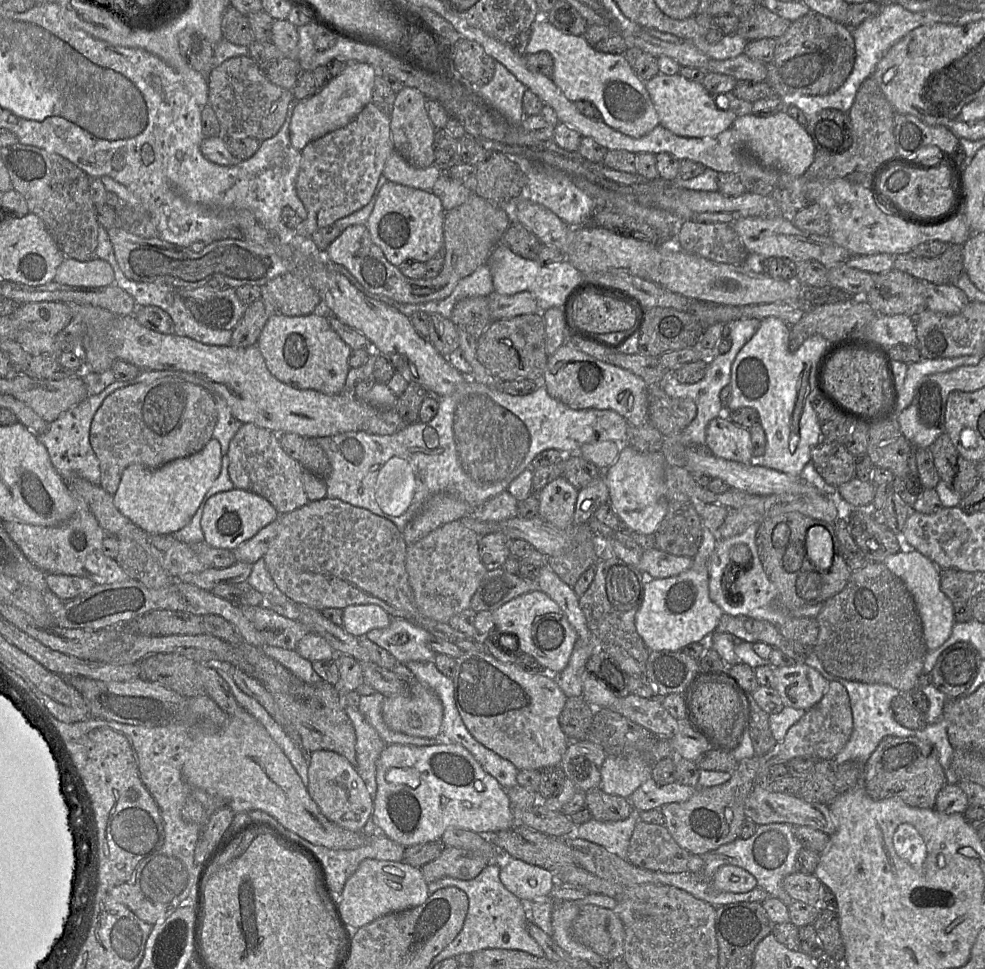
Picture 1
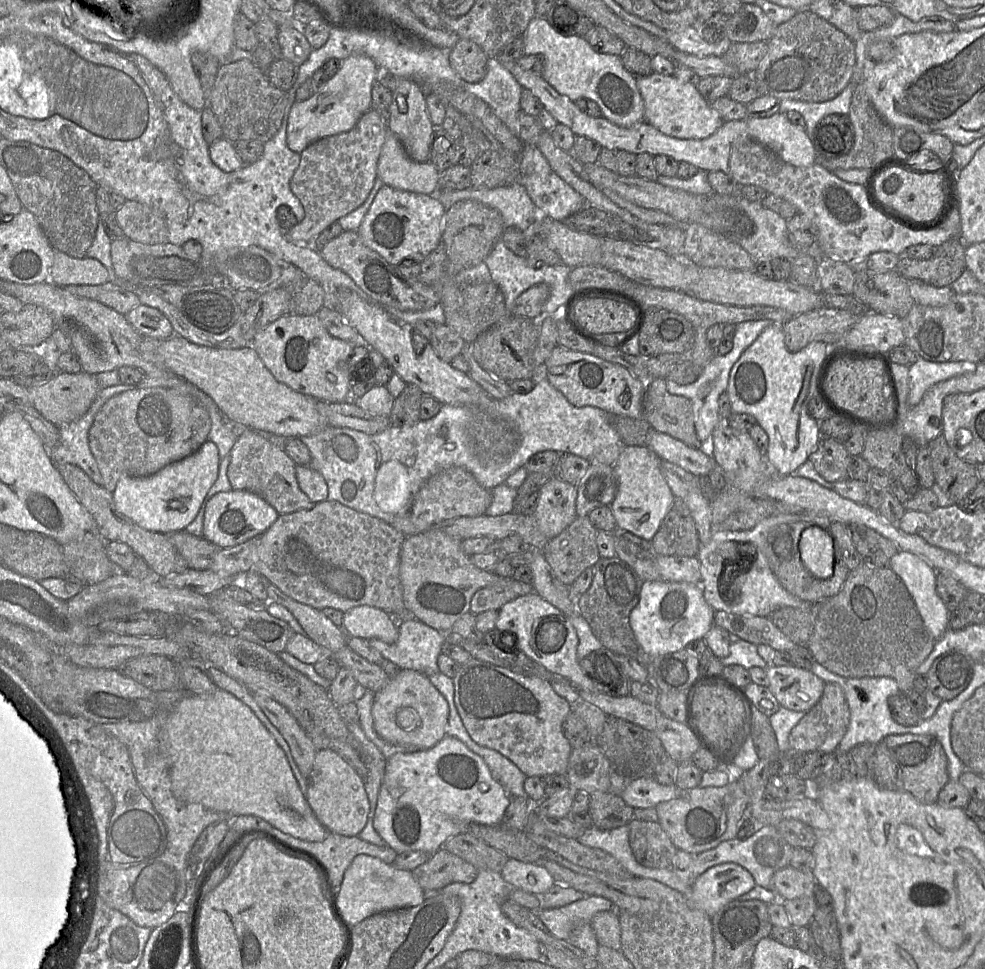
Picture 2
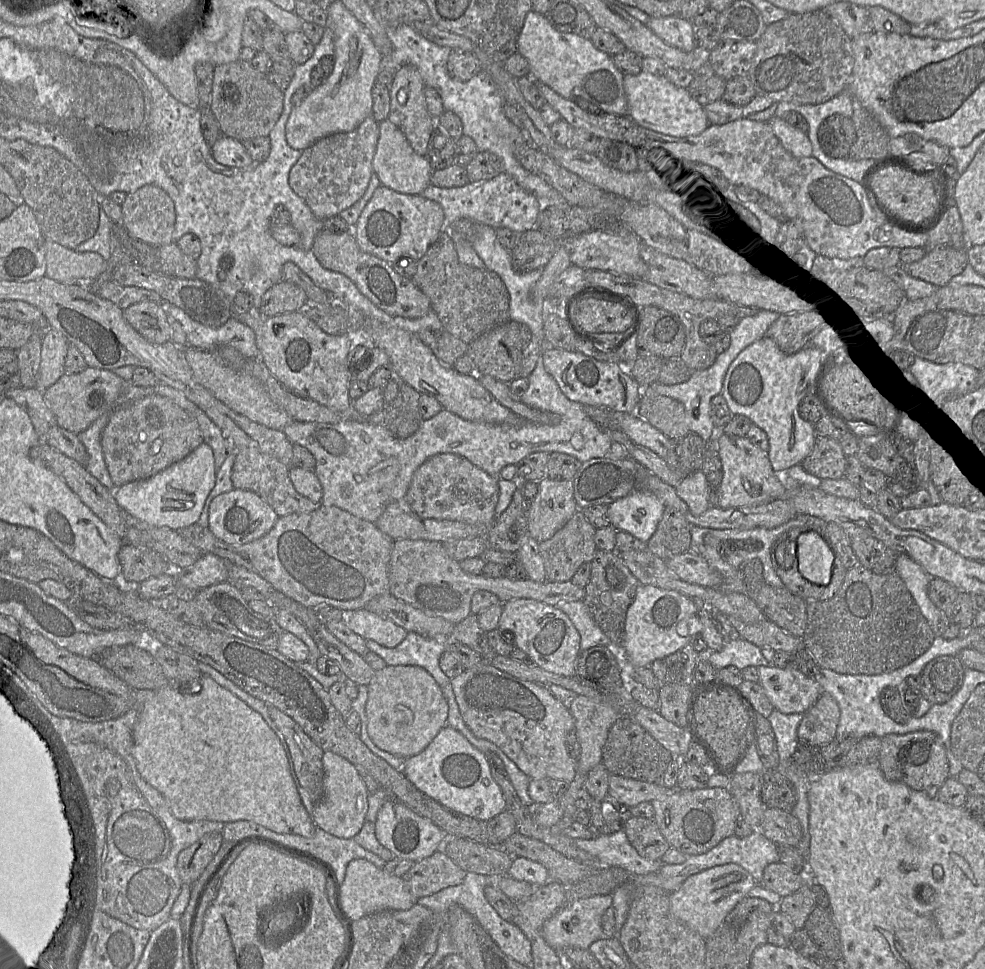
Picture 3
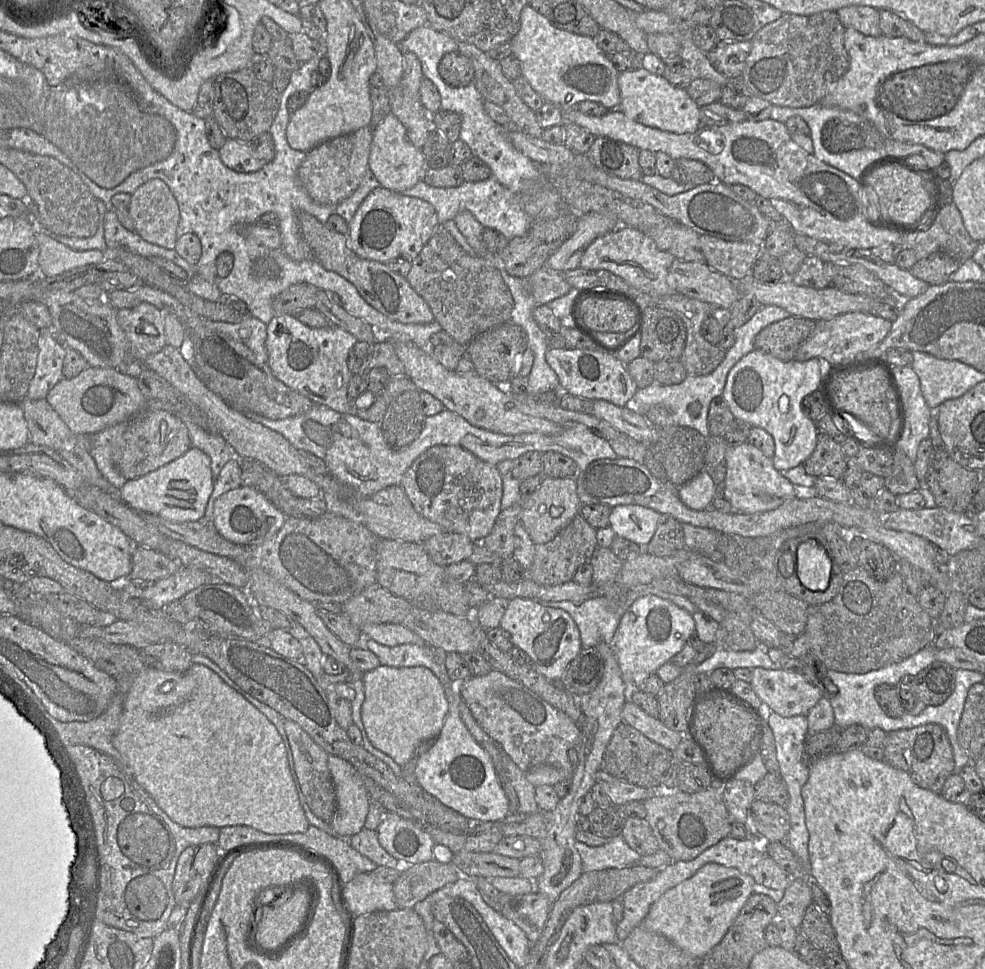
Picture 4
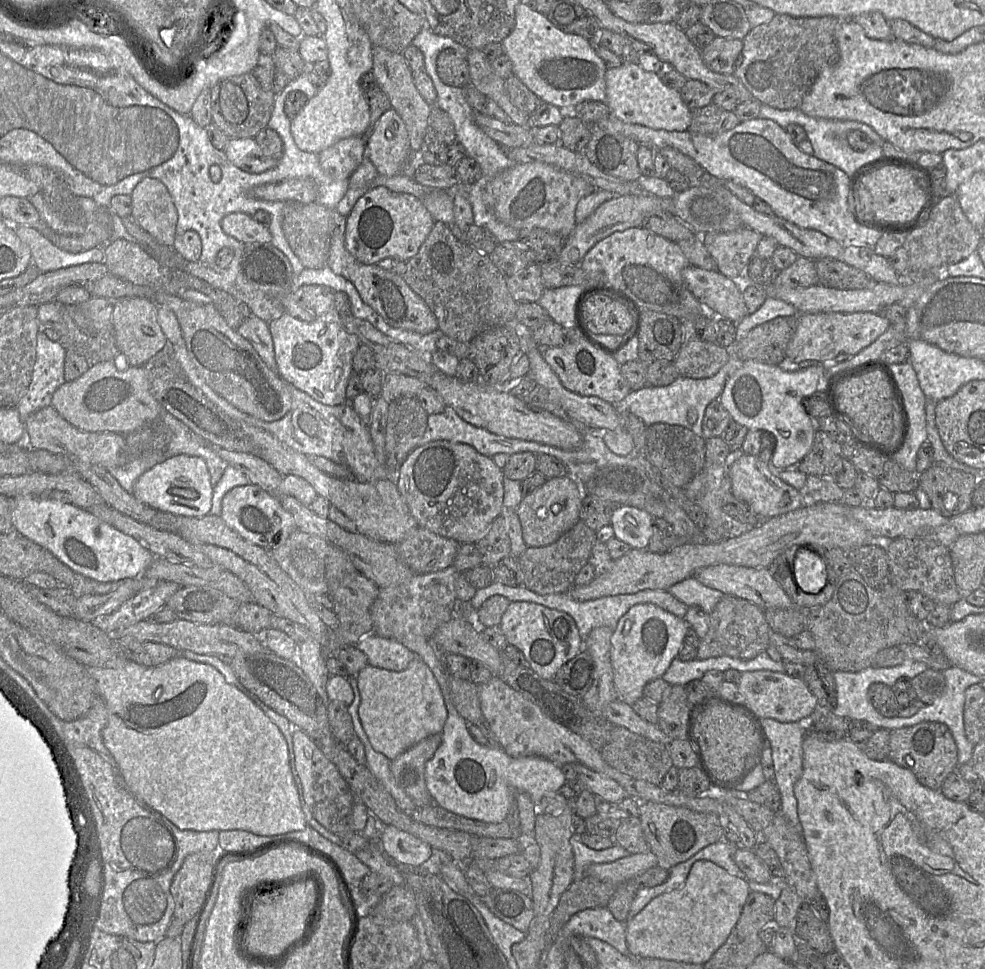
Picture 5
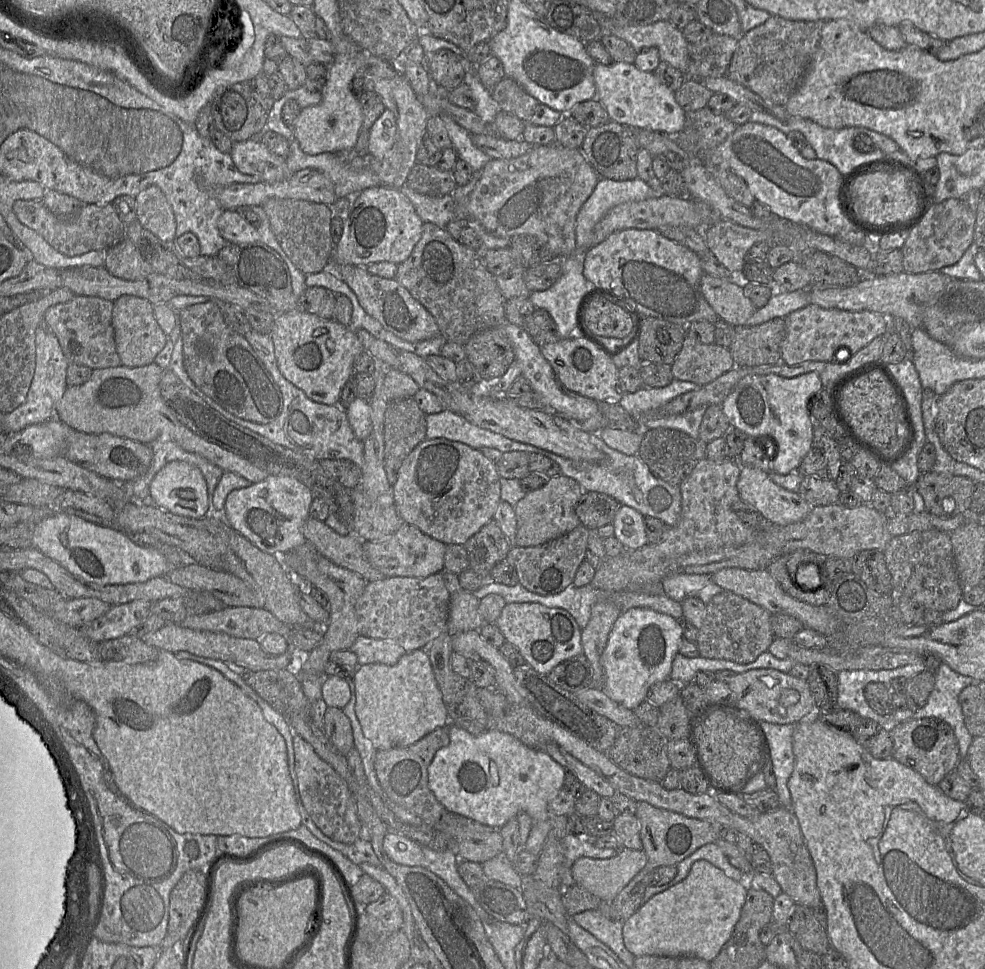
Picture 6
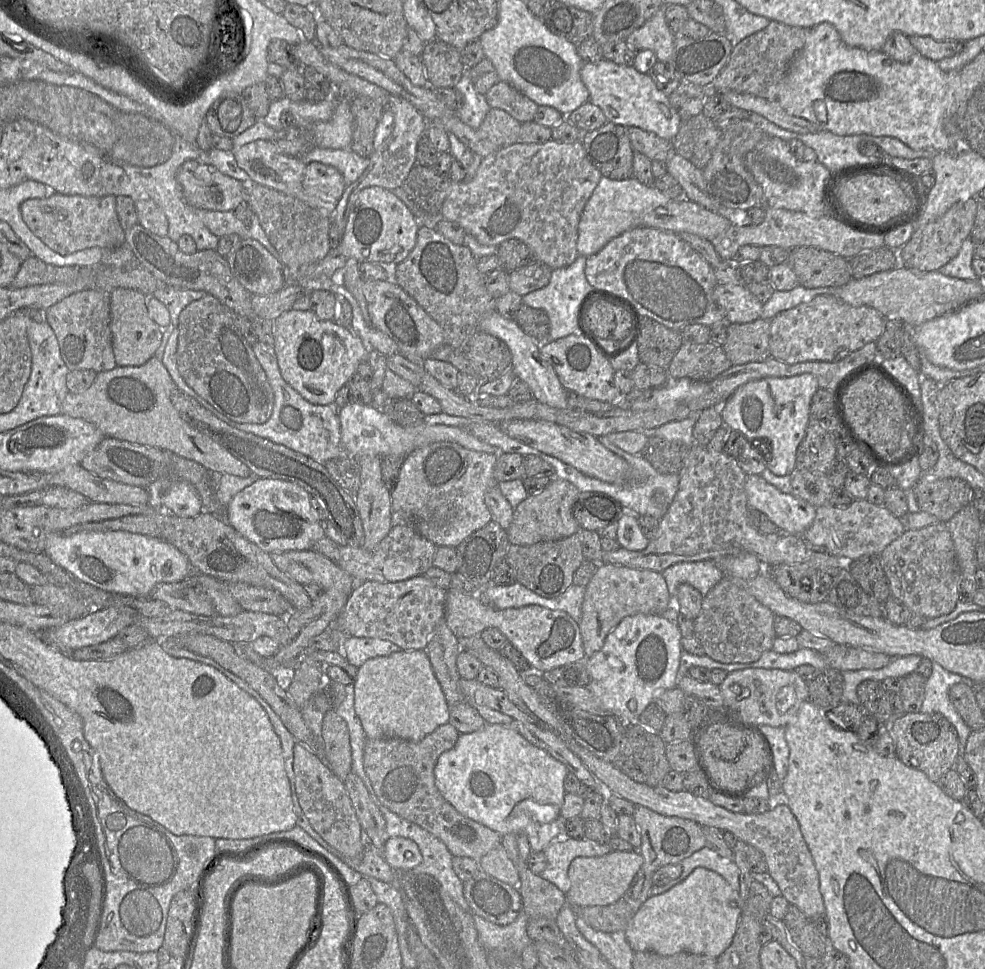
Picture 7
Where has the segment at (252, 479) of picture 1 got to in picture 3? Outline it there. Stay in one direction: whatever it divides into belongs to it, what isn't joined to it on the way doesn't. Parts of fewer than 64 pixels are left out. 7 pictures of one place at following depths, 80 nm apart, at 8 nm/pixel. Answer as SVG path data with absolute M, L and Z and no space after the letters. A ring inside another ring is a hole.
M255 447L235 450L236 459L232 469L232 483L236 489L257 493L279 517L291 514L304 514L317 510L322 502L313 502L299 494L294 488L289 472L290 468L276 458L261 452Z

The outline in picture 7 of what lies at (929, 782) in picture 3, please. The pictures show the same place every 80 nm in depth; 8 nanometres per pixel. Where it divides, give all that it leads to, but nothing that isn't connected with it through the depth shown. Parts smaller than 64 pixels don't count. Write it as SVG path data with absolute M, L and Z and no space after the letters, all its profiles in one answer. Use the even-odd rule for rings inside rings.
M904 713L889 723L895 744L895 755L908 767L924 772L937 783L947 771L954 769L958 756L959 739L955 727L941 714Z

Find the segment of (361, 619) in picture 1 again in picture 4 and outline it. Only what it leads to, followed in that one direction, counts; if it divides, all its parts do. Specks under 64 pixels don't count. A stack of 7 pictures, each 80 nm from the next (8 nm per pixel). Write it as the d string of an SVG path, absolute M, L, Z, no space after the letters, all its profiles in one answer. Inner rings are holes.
M370 623L361 629L363 638L371 638L385 646L393 647L401 644L423 645L424 640L401 624Z

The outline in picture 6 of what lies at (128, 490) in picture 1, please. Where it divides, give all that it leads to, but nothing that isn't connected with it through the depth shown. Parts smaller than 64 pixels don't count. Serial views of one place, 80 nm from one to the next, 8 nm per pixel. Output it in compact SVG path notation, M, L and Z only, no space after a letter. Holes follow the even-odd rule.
M184 461L167 463L156 473L150 484L149 503L175 515L194 519L205 517L209 510L209 499L202 472Z

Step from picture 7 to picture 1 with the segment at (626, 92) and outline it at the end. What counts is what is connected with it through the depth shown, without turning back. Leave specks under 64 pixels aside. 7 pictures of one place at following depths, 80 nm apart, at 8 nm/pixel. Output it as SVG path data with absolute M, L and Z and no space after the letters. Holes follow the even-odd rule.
M659 73L645 82L661 126L676 135L685 137L716 136L730 128L737 115L730 109L719 109L712 96L700 82L685 78L679 73L666 75Z

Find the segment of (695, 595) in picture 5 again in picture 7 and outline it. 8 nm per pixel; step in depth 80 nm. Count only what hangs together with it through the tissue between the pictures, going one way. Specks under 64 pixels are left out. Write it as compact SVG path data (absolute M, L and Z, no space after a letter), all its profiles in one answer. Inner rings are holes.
M715 561L679 562L662 572L668 592L672 598L677 595L678 587L687 583L706 595L723 577L724 573Z

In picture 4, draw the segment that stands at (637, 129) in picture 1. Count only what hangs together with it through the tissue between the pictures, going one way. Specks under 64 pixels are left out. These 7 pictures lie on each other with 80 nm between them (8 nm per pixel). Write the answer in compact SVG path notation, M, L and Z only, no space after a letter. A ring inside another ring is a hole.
M528 4L521 11L519 31L509 42L512 55L521 63L522 76L545 102L552 103L562 110L577 107L578 103L585 100L598 102L608 110L619 107L621 96L618 76L620 72L614 67L608 55L598 47L593 37L574 34L554 27L544 15Z

